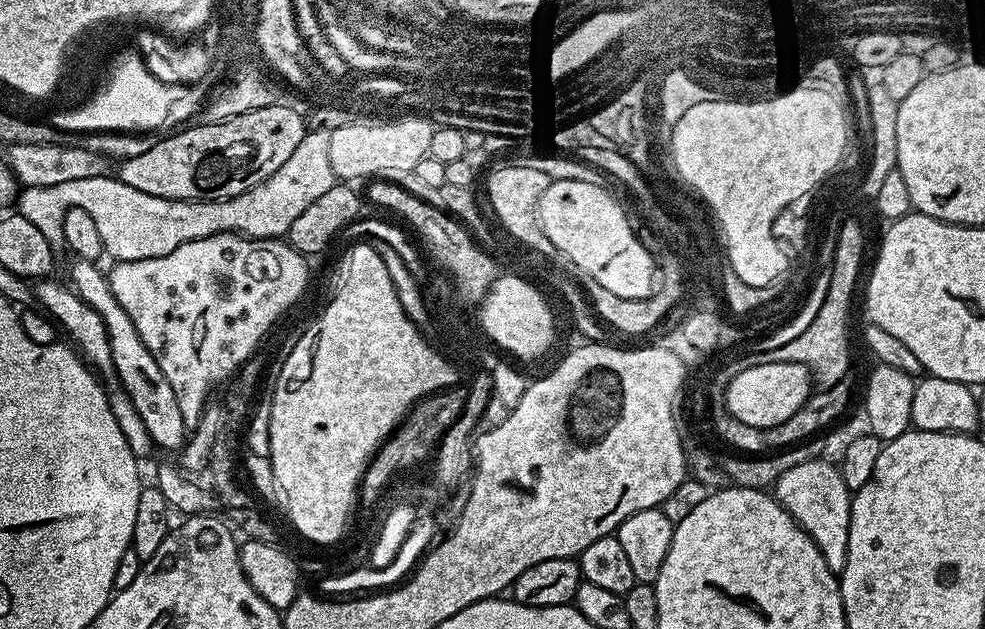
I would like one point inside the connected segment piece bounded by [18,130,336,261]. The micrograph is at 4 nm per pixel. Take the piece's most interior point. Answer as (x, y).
(132, 224)

